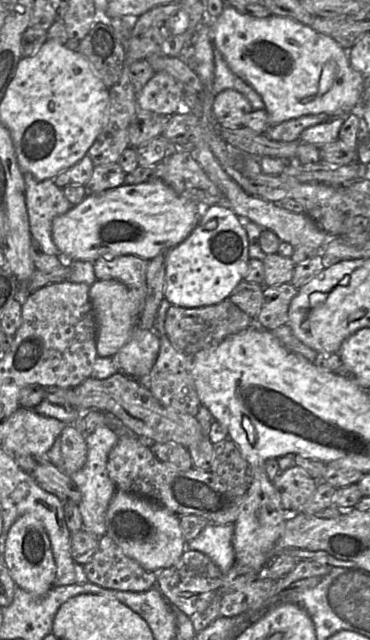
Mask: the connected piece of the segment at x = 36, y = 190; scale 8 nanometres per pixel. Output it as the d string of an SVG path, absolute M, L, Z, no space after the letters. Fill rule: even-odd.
M24 172L24 184L31 236L45 253L60 256L52 239L52 221L73 205L53 179L38 181L31 173Z

